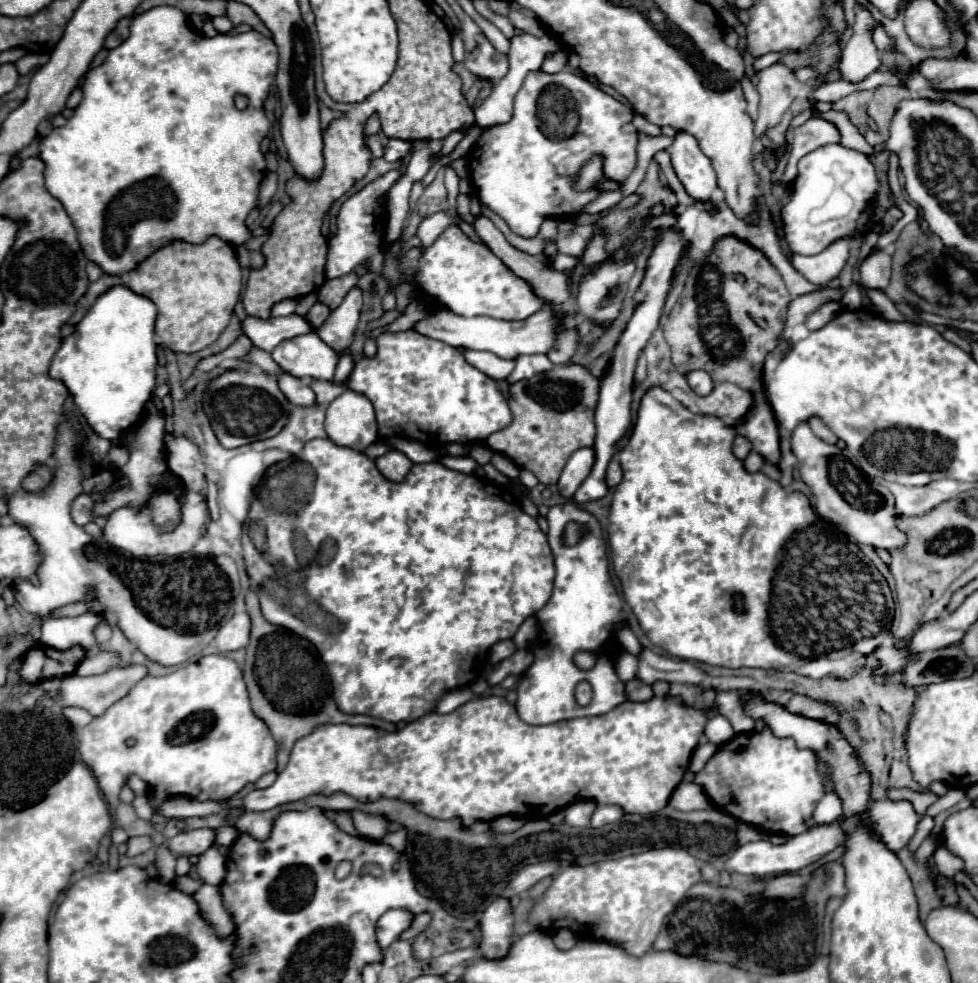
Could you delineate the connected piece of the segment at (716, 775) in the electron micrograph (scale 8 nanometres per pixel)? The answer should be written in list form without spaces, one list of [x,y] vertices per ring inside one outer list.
[[[769,728],[761,734],[737,734],[731,742],[719,748],[719,752],[707,762],[705,770],[695,776],[695,782],[703,786],[705,794],[723,812],[757,826],[767,834],[801,834],[811,828],[811,812],[815,804],[825,796],[823,778],[817,770],[817,758],[811,750],[799,750],[789,738],[775,738]]]

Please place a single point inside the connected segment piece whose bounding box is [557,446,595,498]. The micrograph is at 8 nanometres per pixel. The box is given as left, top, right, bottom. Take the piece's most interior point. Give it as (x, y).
(580, 464)

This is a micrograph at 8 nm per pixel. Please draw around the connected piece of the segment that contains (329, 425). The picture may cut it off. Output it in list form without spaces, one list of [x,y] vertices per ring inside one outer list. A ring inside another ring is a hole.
[[[345,390],[339,398],[335,398],[331,402],[331,406],[327,408],[325,430],[337,446],[347,446],[347,448],[353,448],[359,452],[363,452],[369,444],[377,442],[377,438],[379,438],[379,426],[377,426],[377,418],[373,412],[373,404],[369,402],[369,398],[365,394],[355,392],[355,390]]]

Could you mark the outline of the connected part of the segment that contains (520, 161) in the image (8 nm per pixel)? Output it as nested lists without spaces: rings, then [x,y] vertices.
[[[541,70],[529,72],[521,90],[515,96],[515,112],[511,122],[483,130],[483,134],[467,154],[471,182],[479,202],[493,210],[497,216],[501,216],[509,224],[511,232],[523,238],[533,238],[545,218],[569,218],[573,210],[585,206],[599,196],[597,190],[575,192],[571,184],[571,176],[575,174],[575,170],[593,154],[605,156],[603,170],[605,176],[611,180],[623,182],[633,172],[637,162],[637,130],[631,120],[633,112],[623,102],[595,88],[585,78],[579,78],[569,70],[561,70],[557,74],[545,74]]]

